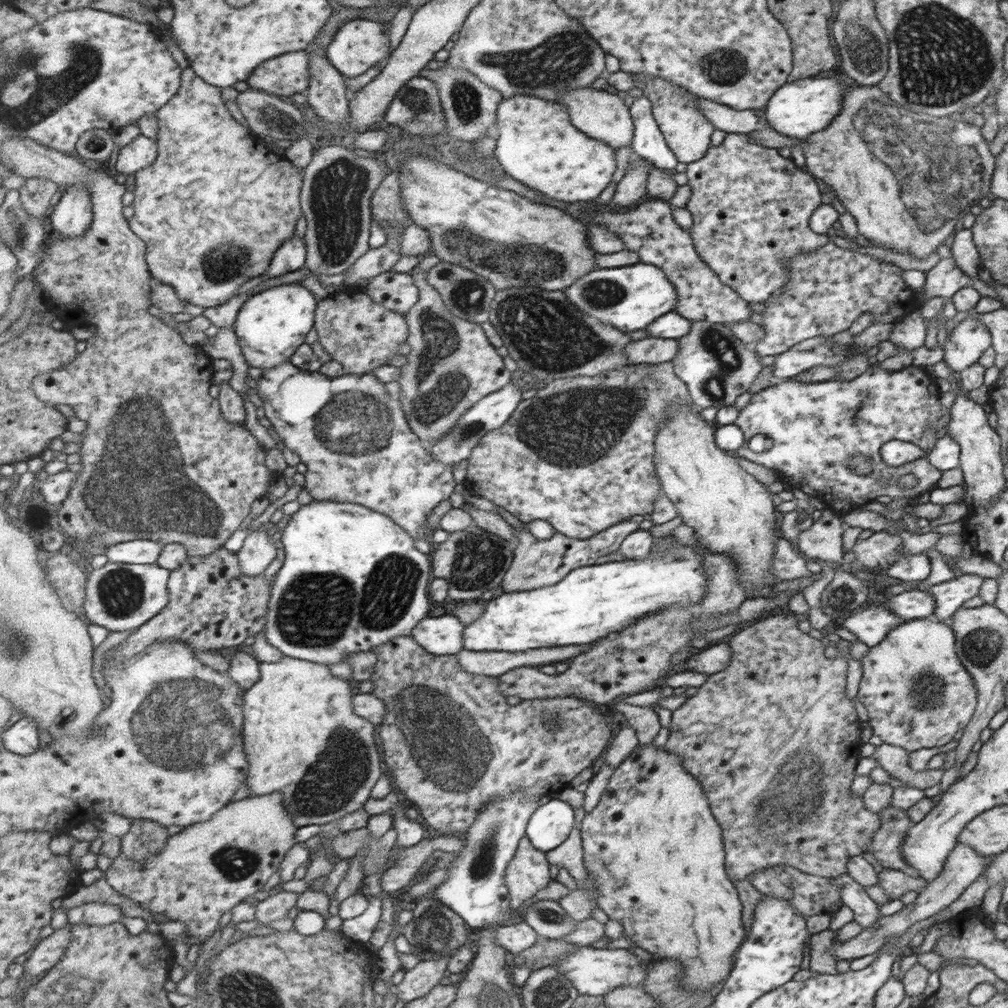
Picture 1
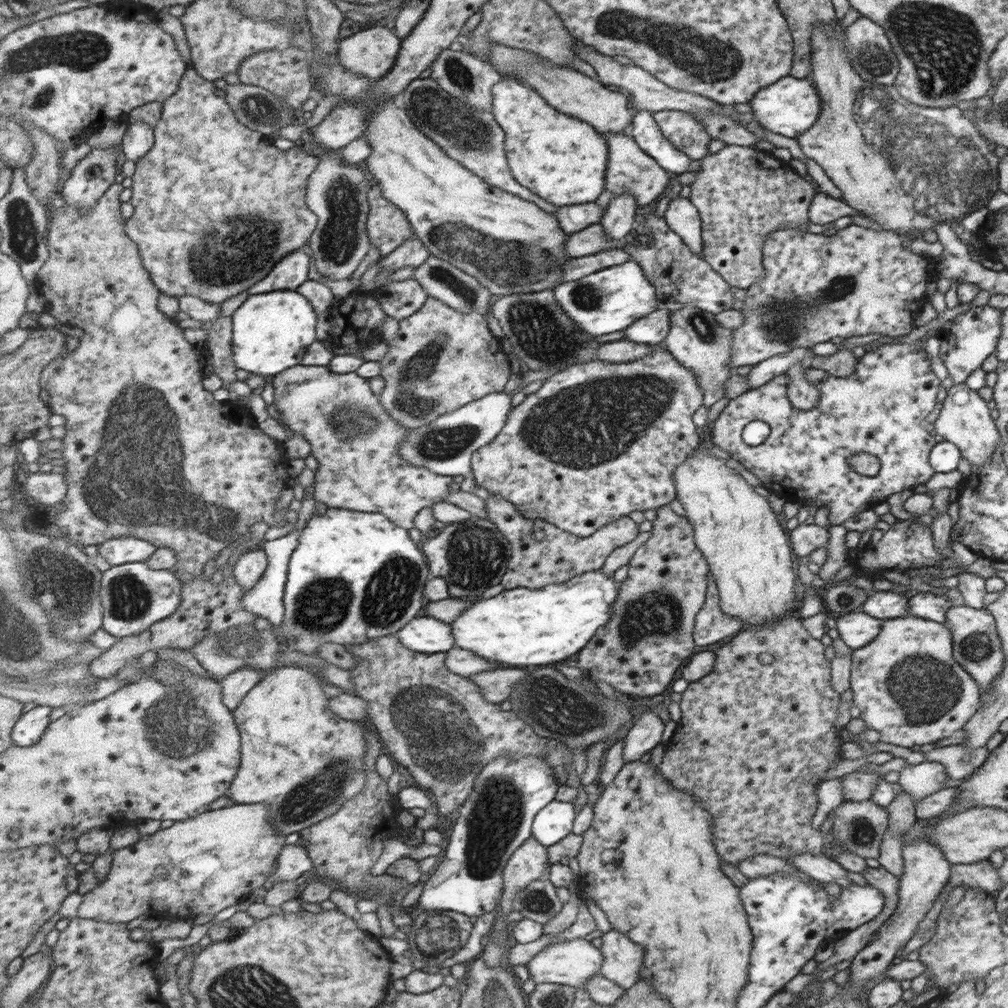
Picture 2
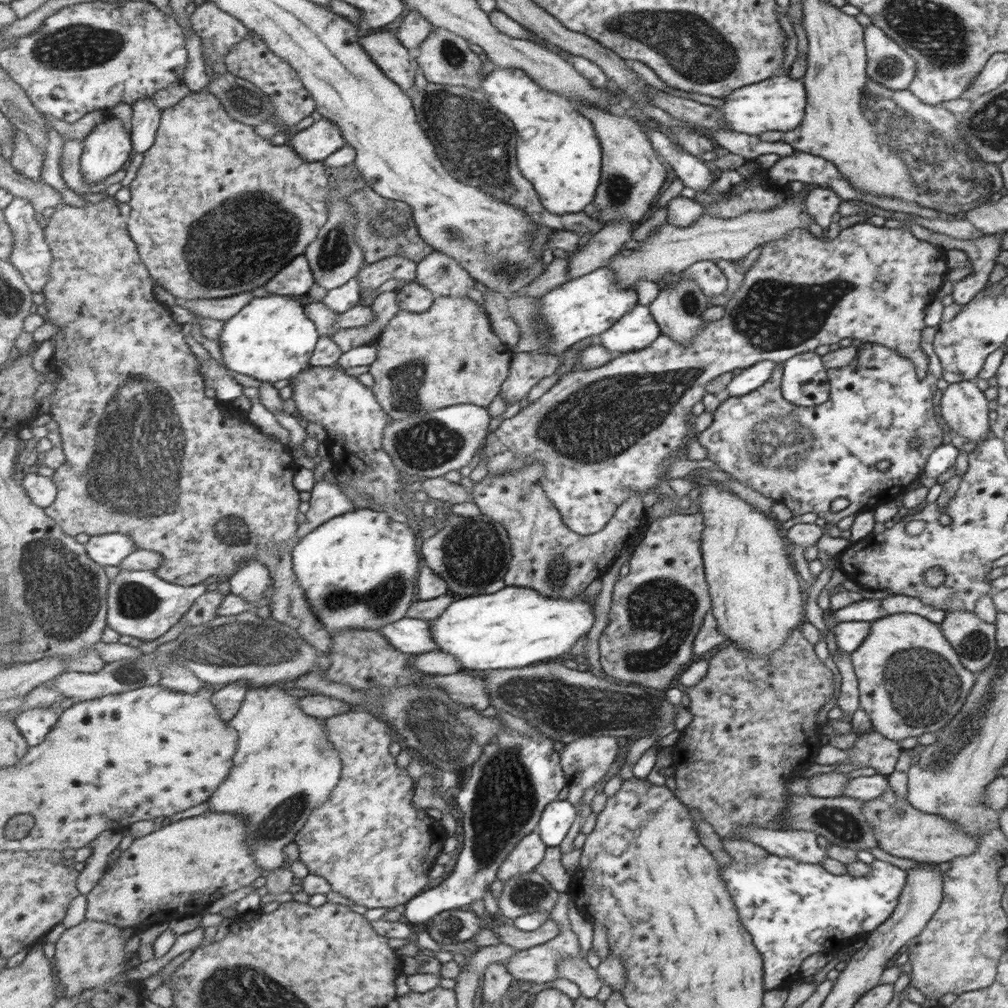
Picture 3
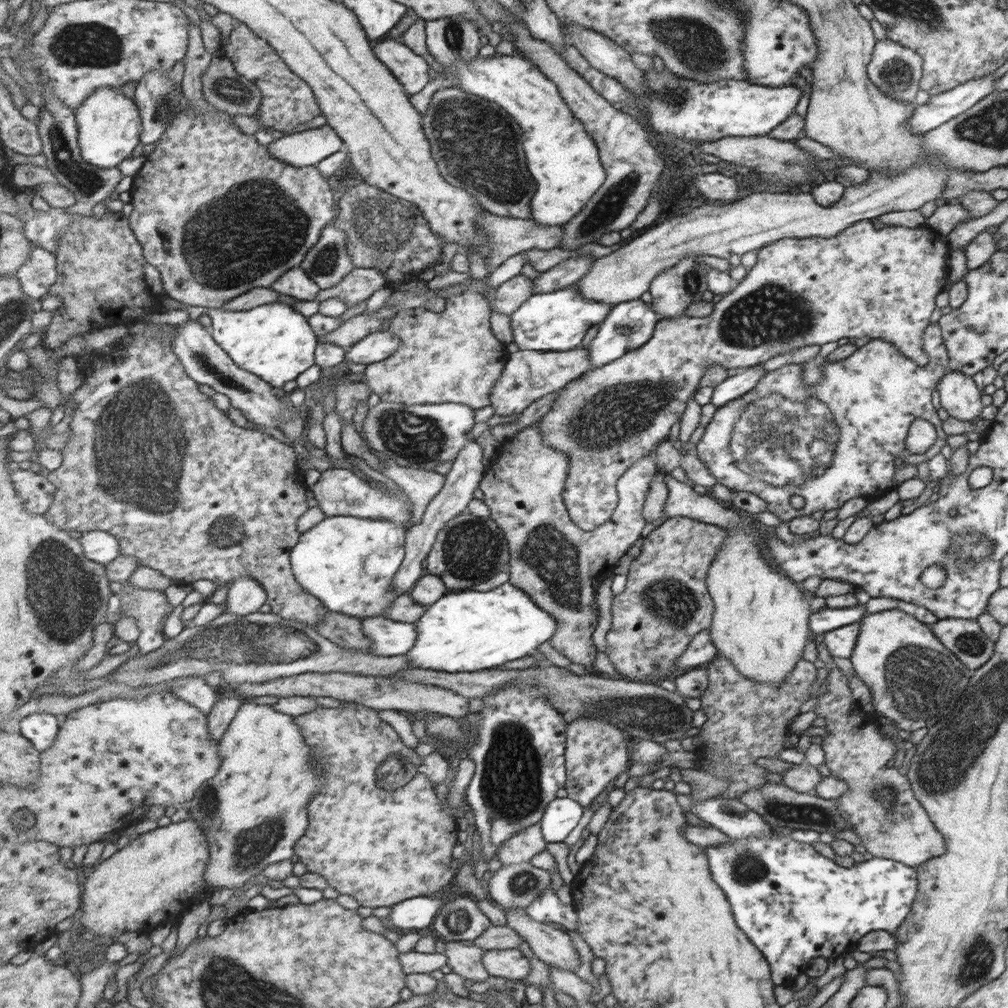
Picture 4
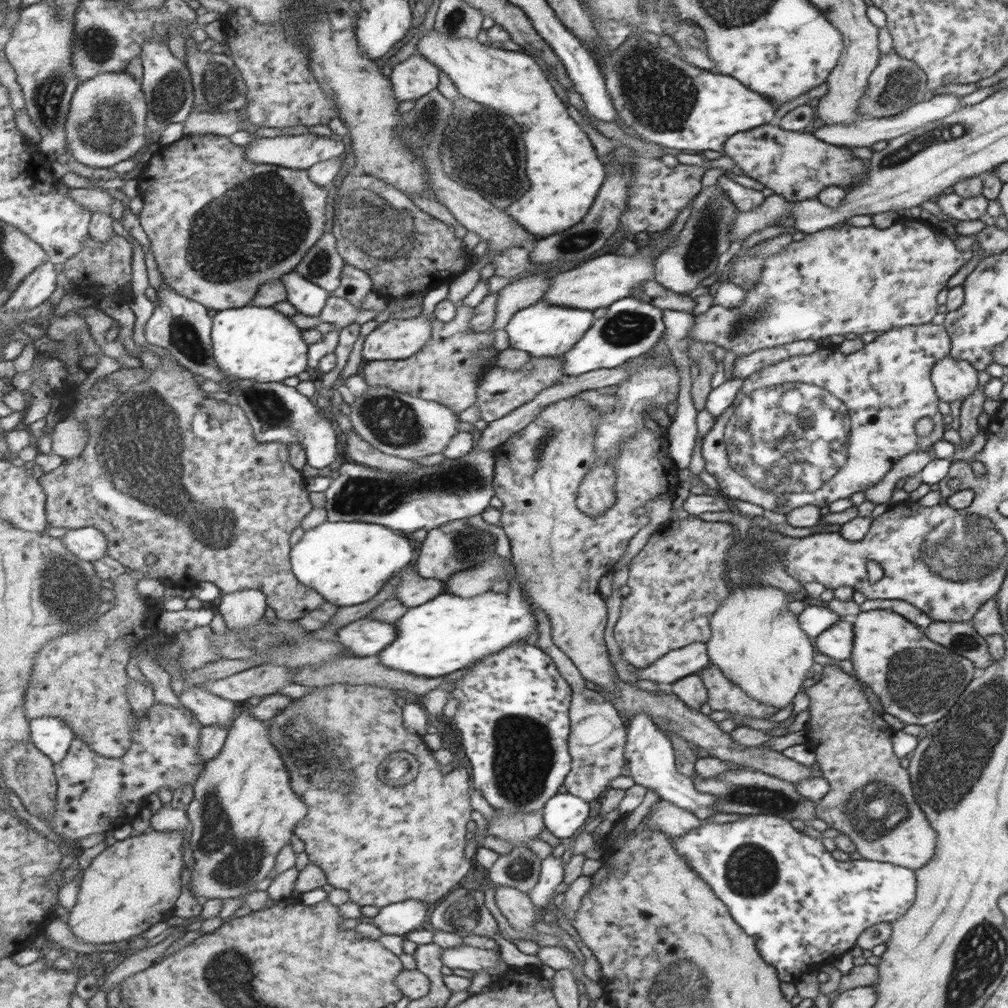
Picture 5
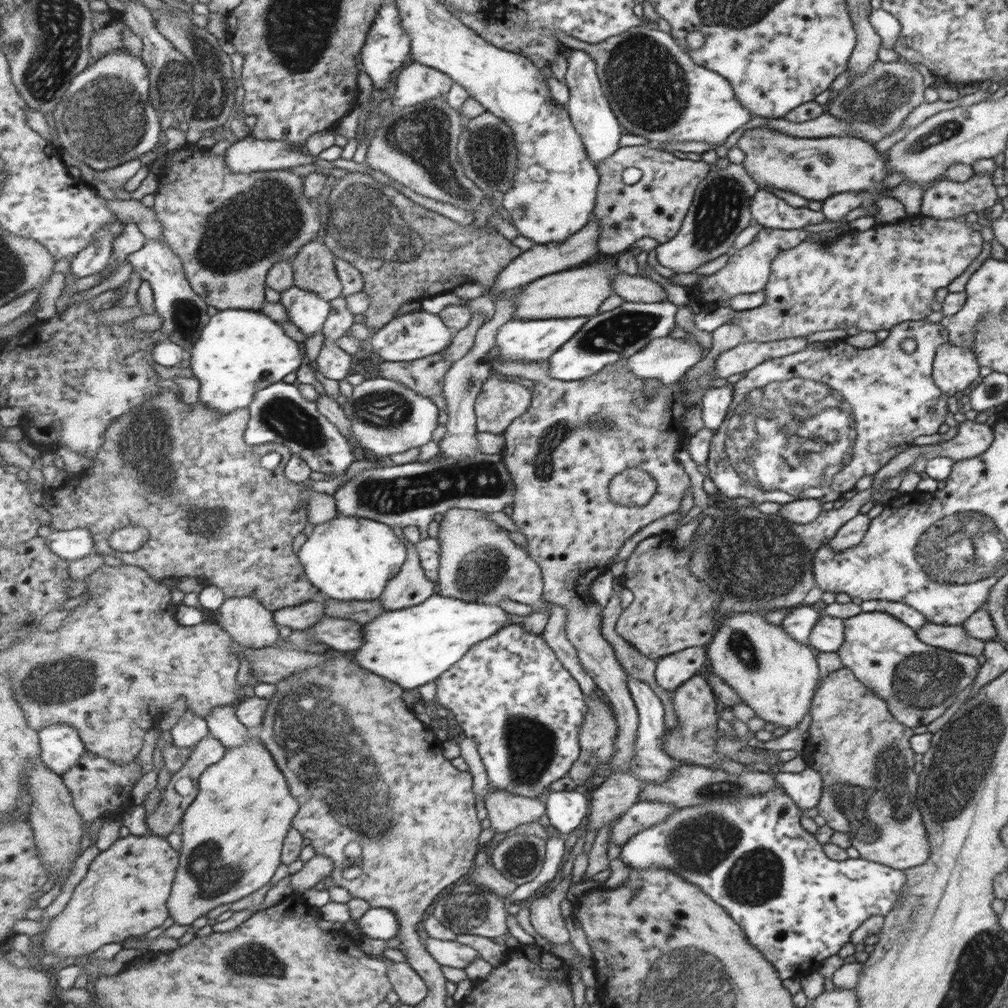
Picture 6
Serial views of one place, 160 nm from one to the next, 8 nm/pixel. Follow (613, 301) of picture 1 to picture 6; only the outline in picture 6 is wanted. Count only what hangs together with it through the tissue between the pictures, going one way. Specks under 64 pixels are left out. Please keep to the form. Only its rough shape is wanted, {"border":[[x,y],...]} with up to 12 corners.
{"border":[[589,317],[512,320],[502,361],[549,361]]}

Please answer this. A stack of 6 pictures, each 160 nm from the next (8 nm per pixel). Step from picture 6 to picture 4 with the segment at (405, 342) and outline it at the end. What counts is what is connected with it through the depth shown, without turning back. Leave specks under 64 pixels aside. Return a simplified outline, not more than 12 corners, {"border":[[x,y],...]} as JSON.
{"border":[[391,331],[366,336],[345,359],[367,366],[389,358],[401,341]]}

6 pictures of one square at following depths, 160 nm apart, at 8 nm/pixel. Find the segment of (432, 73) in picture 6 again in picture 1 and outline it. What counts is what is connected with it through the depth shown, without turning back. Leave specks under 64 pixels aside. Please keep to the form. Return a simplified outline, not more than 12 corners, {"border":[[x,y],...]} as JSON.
{"border":[[343,23],[325,55],[345,77],[389,56],[383,23]]}

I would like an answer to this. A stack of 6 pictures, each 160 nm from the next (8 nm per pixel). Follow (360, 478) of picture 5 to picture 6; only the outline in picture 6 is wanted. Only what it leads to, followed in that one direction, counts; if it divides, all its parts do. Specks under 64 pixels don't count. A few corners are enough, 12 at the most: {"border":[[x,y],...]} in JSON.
{"border":[[503,453],[359,471],[339,516],[421,538],[452,508],[501,512],[516,484]]}

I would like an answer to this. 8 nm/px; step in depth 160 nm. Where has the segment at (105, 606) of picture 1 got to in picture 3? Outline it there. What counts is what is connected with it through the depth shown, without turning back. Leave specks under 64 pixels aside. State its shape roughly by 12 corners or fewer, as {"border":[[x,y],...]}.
{"border":[[120,568],[108,626],[143,642],[167,634],[207,583]]}

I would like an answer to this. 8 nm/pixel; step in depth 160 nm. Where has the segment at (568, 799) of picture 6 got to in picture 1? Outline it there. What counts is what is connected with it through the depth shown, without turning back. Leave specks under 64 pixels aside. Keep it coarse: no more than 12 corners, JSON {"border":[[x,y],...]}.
{"border":[[546,799],[530,819],[526,836],[548,853],[569,838],[575,808]]}

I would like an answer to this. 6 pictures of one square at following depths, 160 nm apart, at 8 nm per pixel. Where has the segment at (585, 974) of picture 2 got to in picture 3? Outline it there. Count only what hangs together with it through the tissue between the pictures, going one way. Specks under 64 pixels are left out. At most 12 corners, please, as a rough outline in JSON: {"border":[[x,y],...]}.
{"border":[[568,893],[549,912],[561,934],[503,962],[516,980],[560,978],[560,960],[581,957],[566,914]]}

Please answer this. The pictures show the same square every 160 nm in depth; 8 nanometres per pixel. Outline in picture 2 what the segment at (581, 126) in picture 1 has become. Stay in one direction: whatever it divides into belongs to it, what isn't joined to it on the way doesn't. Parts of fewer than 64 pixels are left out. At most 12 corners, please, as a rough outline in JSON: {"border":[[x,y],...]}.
{"border":[[494,44],[501,74],[600,135],[632,118],[625,93],[534,52]]}

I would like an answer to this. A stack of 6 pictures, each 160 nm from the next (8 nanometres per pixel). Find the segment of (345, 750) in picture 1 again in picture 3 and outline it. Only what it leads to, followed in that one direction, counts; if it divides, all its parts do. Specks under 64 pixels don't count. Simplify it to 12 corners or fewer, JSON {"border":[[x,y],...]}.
{"border":[[292,683],[251,688],[228,723],[237,814],[266,873],[341,780],[325,719]]}

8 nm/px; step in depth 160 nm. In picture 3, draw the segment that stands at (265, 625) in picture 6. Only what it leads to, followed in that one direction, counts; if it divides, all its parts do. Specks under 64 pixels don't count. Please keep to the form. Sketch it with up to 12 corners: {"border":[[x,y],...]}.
{"border":[[253,559],[228,581],[233,594],[255,605],[273,578]]}

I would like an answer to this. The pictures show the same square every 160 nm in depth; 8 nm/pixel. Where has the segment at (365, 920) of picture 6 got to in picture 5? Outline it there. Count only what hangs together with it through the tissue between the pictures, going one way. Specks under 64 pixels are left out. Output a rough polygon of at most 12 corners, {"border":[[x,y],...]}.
{"border":[[417,899],[383,907],[373,922],[403,936],[425,924],[432,907]]}

